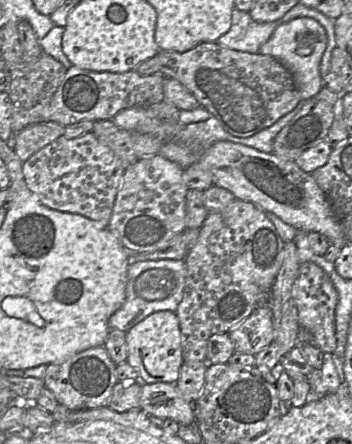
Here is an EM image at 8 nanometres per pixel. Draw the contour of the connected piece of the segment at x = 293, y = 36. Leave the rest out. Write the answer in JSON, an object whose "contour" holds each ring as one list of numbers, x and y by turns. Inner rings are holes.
{"contour":[[302,17,277,27,270,39,259,50,279,60,293,75,302,100,315,97,324,86,320,63,327,47,327,33,323,26,312,18]]}

